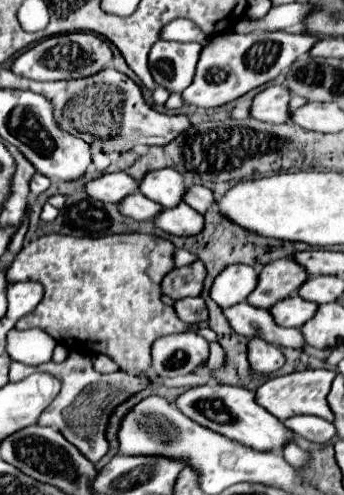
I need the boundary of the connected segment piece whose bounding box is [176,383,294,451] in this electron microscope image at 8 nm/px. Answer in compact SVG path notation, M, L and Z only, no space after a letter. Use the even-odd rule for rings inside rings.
M200 385L182 393L176 401L176 407L202 427L210 427L210 431L218 431L228 439L242 443L254 451L282 451L290 441L294 441L294 433L284 427L284 423L254 403L254 391L236 385Z

